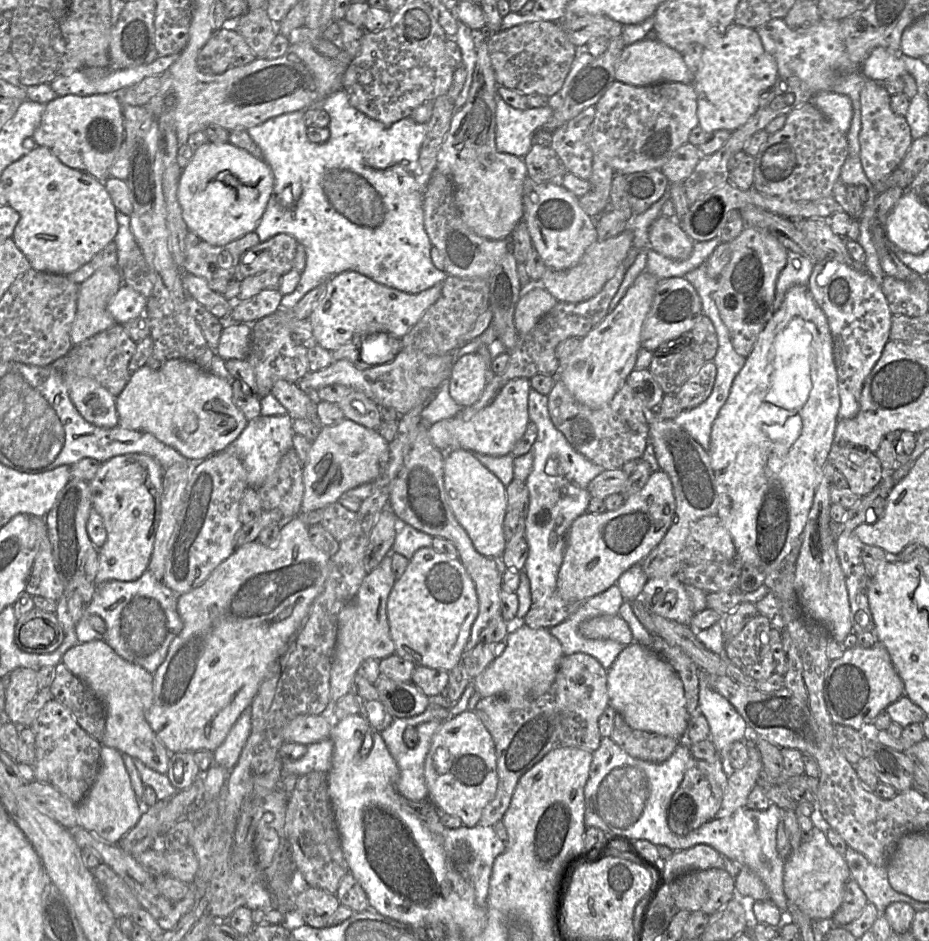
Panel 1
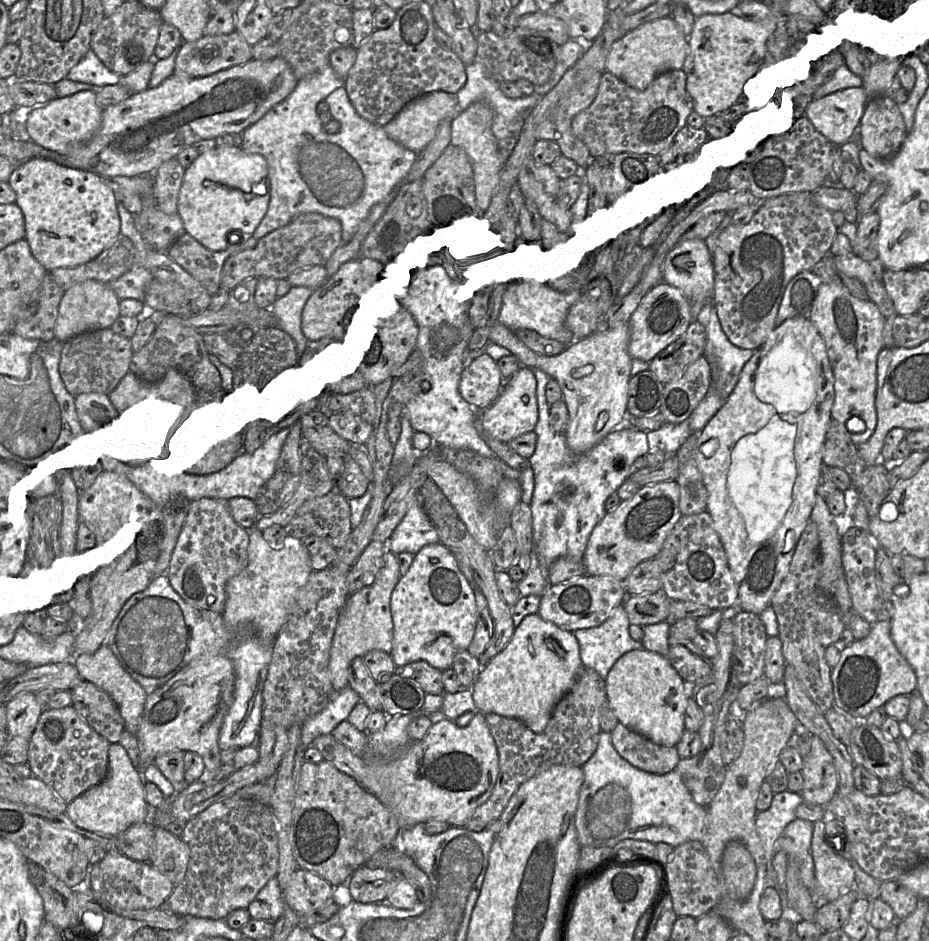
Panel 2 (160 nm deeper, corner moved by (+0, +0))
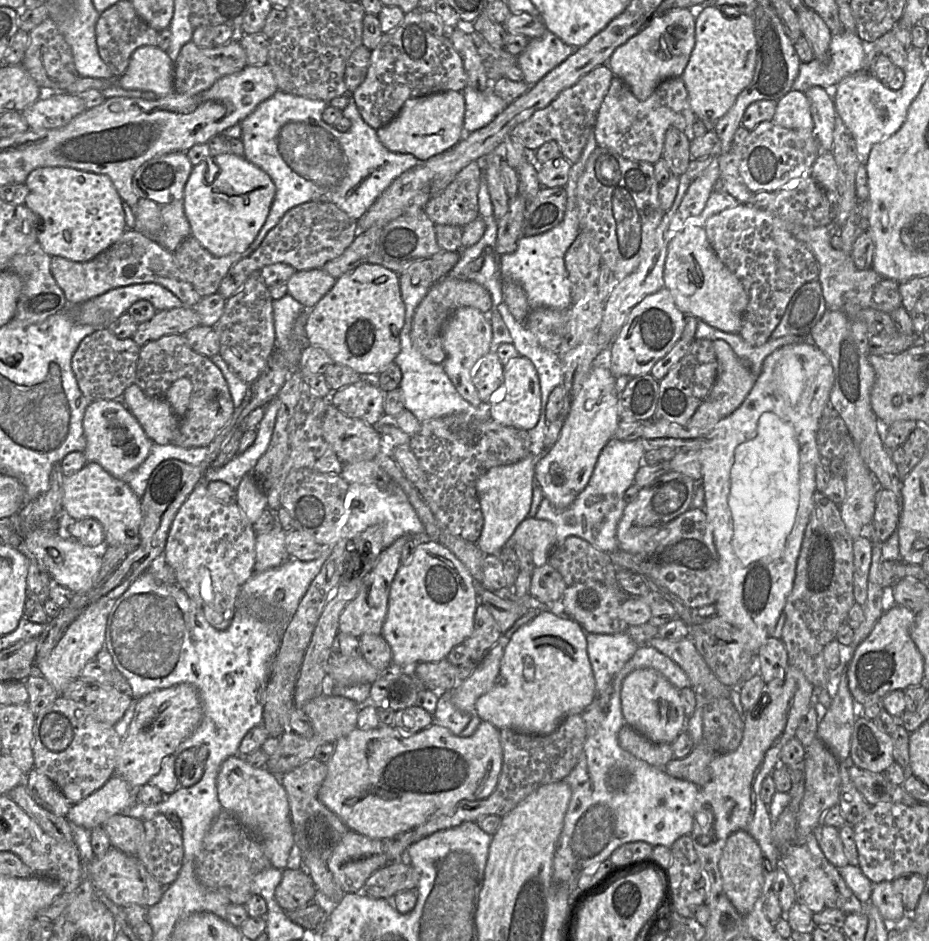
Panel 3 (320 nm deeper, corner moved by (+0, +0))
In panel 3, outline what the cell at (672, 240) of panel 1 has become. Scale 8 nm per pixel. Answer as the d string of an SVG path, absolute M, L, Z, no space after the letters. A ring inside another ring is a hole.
M689 223L670 241L664 283L683 314L690 313L722 331L739 334L749 297L741 281L714 252L703 226Z

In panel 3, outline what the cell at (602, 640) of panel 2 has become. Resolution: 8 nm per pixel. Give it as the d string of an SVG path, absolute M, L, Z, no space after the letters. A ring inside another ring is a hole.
M624 629L616 634L587 633L587 653L598 694L604 691L616 674L639 648Z

